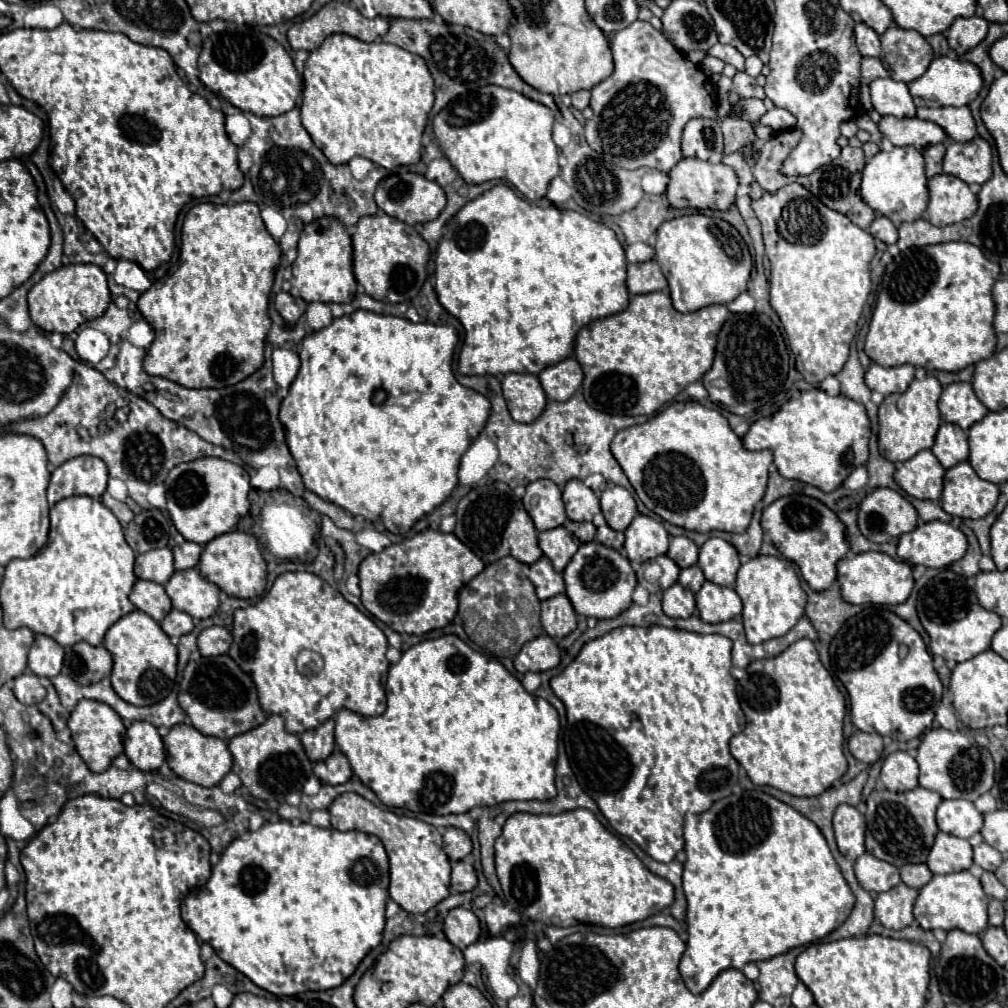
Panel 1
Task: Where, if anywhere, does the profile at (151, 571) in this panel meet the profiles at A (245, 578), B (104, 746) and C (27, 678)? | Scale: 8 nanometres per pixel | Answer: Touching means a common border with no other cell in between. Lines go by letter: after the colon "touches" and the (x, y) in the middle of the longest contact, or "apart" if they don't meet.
A: apart
B: apart
C: apart

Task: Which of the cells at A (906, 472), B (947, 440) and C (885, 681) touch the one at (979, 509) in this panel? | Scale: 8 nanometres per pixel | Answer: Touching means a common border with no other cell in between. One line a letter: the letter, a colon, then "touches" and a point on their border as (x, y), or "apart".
A: touches (943, 484)
B: touches (956, 464)
C: apart

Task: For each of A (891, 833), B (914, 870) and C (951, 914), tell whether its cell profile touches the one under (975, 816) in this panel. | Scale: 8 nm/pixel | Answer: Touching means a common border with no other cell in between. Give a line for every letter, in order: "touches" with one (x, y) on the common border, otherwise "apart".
A: touches (935, 816)
B: apart
C: apart

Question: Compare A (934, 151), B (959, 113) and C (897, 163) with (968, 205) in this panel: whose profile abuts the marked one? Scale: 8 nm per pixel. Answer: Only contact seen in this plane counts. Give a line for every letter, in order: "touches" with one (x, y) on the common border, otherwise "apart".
A: touches (935, 175)
B: apart
C: touches (928, 198)

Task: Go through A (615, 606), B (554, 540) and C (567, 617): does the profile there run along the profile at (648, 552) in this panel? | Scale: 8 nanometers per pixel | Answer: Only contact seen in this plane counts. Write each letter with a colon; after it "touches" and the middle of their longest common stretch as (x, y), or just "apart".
A: touches (628, 558)
B: apart
C: apart

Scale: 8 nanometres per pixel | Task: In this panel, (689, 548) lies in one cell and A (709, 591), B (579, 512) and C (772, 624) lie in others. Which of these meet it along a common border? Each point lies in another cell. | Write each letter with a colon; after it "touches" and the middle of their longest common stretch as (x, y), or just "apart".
A: apart
B: apart
C: apart

